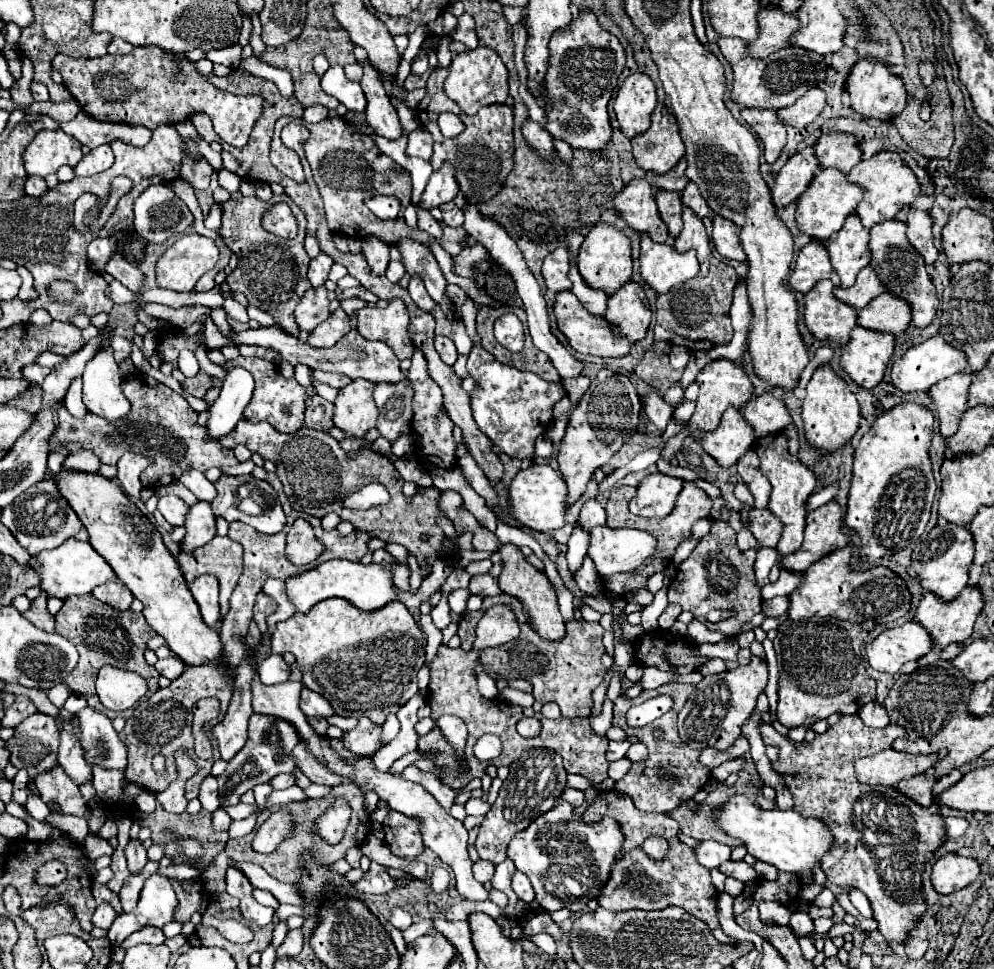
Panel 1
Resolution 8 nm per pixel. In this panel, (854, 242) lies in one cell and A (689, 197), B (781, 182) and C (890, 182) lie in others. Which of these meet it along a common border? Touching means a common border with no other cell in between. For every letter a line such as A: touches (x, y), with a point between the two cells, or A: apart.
A: apart
B: apart
C: touches (860, 221)

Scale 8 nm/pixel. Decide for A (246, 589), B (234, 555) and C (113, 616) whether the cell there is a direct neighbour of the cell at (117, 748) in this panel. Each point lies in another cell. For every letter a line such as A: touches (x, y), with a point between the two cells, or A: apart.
A: touches (126, 751)
B: apart
C: touches (100, 712)

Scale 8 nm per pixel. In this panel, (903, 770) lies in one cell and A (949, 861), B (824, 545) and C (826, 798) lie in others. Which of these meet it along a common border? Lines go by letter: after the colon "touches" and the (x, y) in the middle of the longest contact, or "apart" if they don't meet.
A: apart
B: apart
C: touches (869, 784)

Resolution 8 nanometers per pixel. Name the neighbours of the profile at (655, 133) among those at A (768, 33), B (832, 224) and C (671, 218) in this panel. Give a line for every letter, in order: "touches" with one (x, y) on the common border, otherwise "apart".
A: apart
B: apart
C: apart

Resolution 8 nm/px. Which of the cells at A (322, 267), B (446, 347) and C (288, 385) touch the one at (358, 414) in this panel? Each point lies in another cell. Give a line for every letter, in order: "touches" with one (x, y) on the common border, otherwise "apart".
A: apart
B: apart
C: apart

